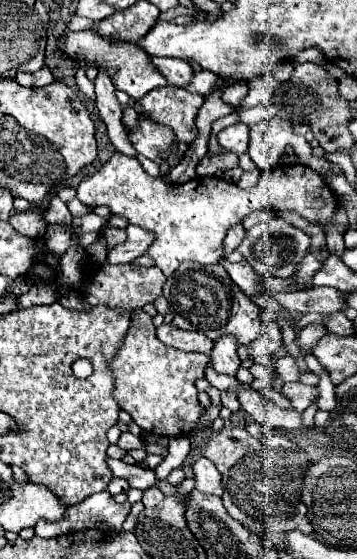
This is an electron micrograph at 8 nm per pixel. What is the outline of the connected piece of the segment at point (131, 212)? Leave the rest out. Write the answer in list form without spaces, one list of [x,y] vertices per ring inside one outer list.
[[[114,153],[112,159],[76,189],[78,201],[90,207],[108,207],[112,215],[126,217],[128,223],[150,231],[156,239],[146,255],[154,259],[154,267],[168,277],[180,263],[194,261],[212,265],[222,259],[222,241],[232,225],[242,223],[252,211],[276,209],[278,213],[298,213],[310,223],[318,223],[324,231],[330,227],[338,211],[338,199],[326,185],[322,175],[308,165],[282,163],[262,171],[260,181],[250,189],[240,189],[220,177],[196,177],[188,183],[166,183],[162,177],[150,177],[136,157]]]

